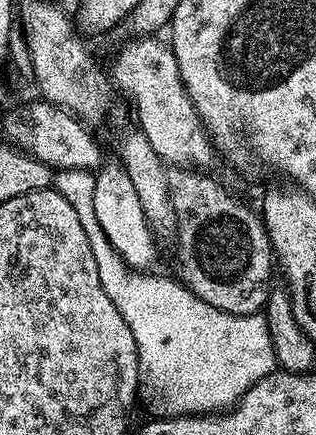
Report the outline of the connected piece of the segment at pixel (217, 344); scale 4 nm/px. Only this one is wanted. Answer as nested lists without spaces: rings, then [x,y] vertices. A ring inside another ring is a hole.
[[[64,168],[56,171],[53,187],[61,194],[61,198],[65,198],[65,202],[69,202],[69,206],[73,206],[81,226],[85,226],[85,238],[89,238],[89,246],[93,246],[93,258],[97,258],[97,274],[101,274],[101,286],[105,294],[109,294],[113,306],[117,306],[121,318],[125,318],[129,330],[133,330],[133,338],[139,351],[142,387],[159,396],[159,404],[167,416],[201,416],[222,412],[238,402],[261,378],[276,371],[275,351],[266,315],[234,316],[223,312],[199,300],[178,279],[175,281],[167,276],[140,274],[115,253],[113,246],[105,238],[105,232],[101,230],[101,222],[97,222],[93,206],[94,171],[86,168]]]

